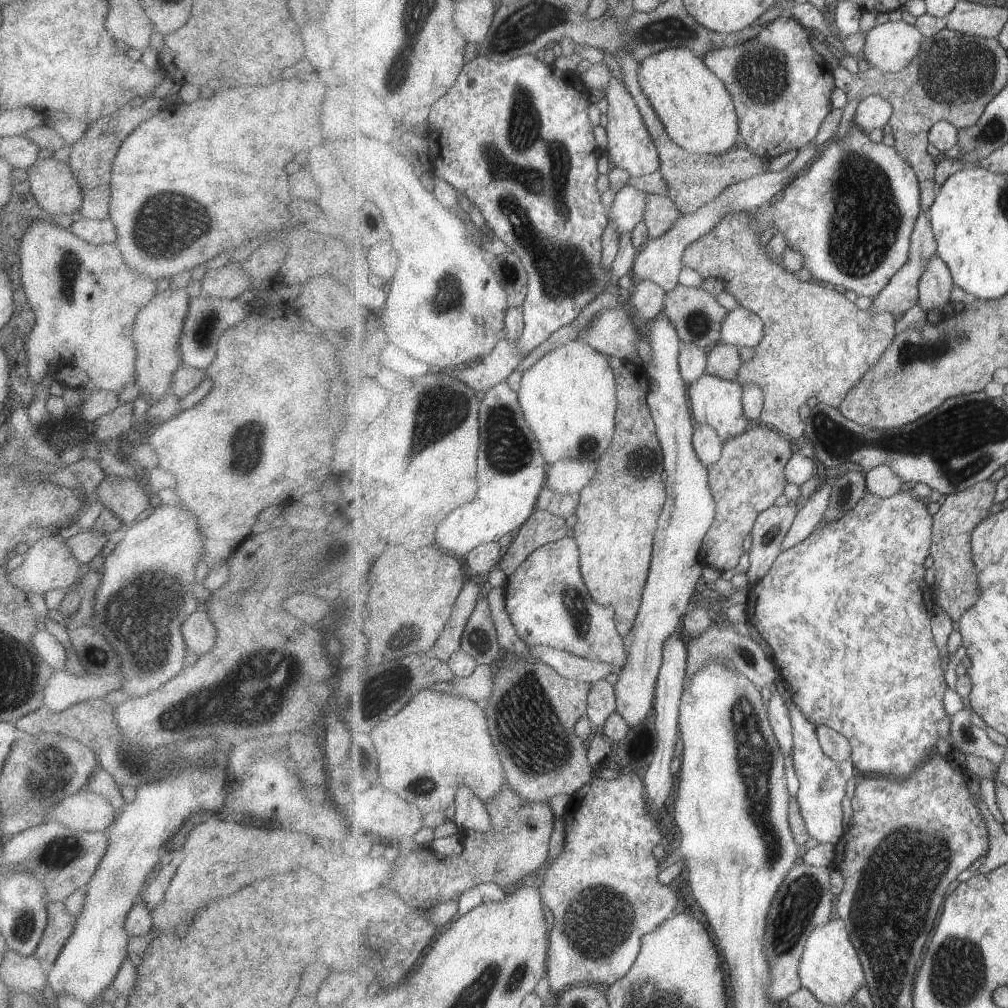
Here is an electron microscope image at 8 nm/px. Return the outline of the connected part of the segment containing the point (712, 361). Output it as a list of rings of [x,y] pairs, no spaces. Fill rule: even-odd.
[[[728,343],[717,344],[709,349],[707,367],[704,374],[726,379],[727,381],[739,382],[738,373],[742,366],[737,346]]]

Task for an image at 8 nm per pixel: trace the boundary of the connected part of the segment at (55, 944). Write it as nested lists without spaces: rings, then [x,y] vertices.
[[[47,901],[46,928],[32,956],[53,963],[63,944],[71,937],[75,924],[76,917],[65,909],[61,901]]]

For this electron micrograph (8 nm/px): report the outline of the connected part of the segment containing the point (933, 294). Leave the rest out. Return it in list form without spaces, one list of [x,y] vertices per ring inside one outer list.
[[[938,254],[926,264],[918,285],[920,305],[925,312],[938,308],[946,314],[950,311],[951,284],[954,284],[951,272]]]

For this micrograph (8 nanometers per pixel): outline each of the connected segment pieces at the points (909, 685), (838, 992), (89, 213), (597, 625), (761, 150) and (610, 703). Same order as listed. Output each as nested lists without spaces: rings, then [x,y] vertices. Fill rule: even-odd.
[[[867,491],[857,506],[846,516],[828,524],[821,522],[804,542],[779,554],[771,571],[753,586],[755,592],[749,600],[749,621],[773,650],[775,654],[773,660],[777,665],[779,676],[786,680],[792,698],[802,714],[817,728],[826,725],[845,735],[853,746],[852,760],[857,769],[872,773],[884,772],[887,776],[894,775],[901,779],[909,777],[933,757],[937,752],[938,742],[943,737],[949,738],[953,718],[943,708],[945,700],[943,694],[948,687],[945,682],[943,660],[939,656],[939,648],[935,644],[931,630],[933,607],[929,598],[930,589],[925,584],[927,568],[923,568],[923,561],[930,556],[934,528],[934,518],[927,512],[926,505],[925,499],[918,498],[911,491],[900,491],[899,494],[887,499]]]
[[[839,917],[817,926],[807,940],[799,971],[802,986],[811,990],[823,1005],[844,1006],[864,985],[866,975],[846,923]]]
[[[147,98],[141,106],[124,108],[111,115],[100,117],[87,123],[84,135],[76,142],[69,144],[68,164],[81,188],[82,204],[78,212],[83,219],[105,219],[108,216],[108,203],[111,194],[111,173],[113,160],[121,142],[142,122],[159,113],[169,104],[158,98]]]
[[[570,534],[568,537],[564,537],[559,541],[554,541],[548,543],[547,545],[541,546],[538,550],[535,550],[534,554],[531,554],[530,558],[527,558],[527,561],[515,572],[514,576],[507,578],[507,583],[505,584],[505,608],[507,608],[511,622],[519,634],[519,638],[529,646],[535,645],[548,645],[553,649],[558,649],[561,651],[566,651],[567,653],[572,653],[577,657],[582,657],[589,660],[595,660],[597,662],[611,663],[613,666],[621,669],[626,666],[627,654],[625,639],[623,636],[619,635],[615,614],[616,611],[612,606],[599,605],[595,603],[591,592],[586,586],[585,580],[582,578],[581,566],[580,566],[580,551],[578,548],[578,543],[576,542],[577,538]]]
[[[783,14],[765,27],[756,38],[736,46],[714,49],[704,59],[706,66],[723,83],[727,82],[727,91],[734,99],[738,111],[741,145],[760,158],[772,159],[784,152],[798,151],[799,148],[807,146],[819,134],[823,120],[833,108],[831,94],[835,89],[834,68],[811,46],[810,33],[801,23]]]
[[[604,679],[593,683],[586,713],[592,728],[596,730],[599,726],[603,727],[611,717],[611,714],[616,712],[616,709],[617,704],[614,686],[611,686],[611,684]]]

